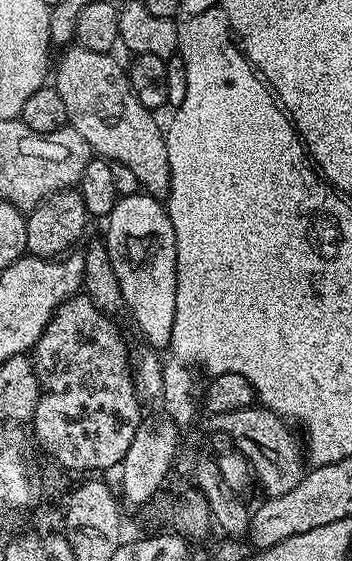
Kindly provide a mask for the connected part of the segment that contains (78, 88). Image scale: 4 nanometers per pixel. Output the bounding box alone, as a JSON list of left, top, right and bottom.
[53,46,171,198]

